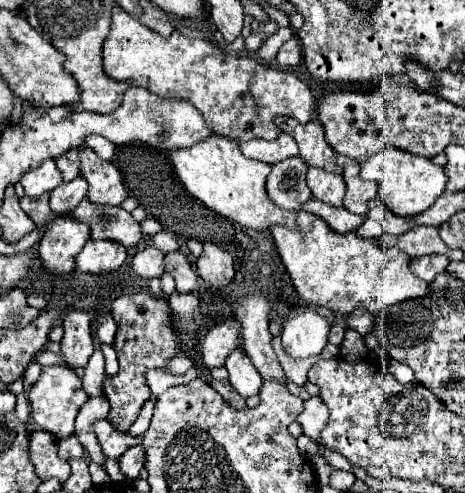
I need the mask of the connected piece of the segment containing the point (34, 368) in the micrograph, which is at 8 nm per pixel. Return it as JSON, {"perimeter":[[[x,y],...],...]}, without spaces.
{"perimeter":[[[32,360],[32,362],[26,366],[26,370],[24,370],[24,374],[22,374],[22,378],[24,378],[26,386],[32,386],[32,384],[38,380],[40,370],[42,370],[42,366],[40,366],[36,360]]]}

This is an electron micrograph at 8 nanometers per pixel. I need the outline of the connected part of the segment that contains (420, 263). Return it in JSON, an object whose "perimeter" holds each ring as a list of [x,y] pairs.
{"perimeter":[[[426,255],[418,256],[418,258],[412,258],[410,261],[410,269],[412,272],[422,278],[422,280],[434,280],[436,274],[444,272],[446,266],[448,266],[448,258],[445,255]]]}

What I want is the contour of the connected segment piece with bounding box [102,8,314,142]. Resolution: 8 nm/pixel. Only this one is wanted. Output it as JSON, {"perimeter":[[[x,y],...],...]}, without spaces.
{"perimeter":[[[114,8],[112,12],[112,30],[108,36],[108,42],[104,42],[104,72],[122,82],[128,80],[134,86],[146,88],[148,92],[168,98],[168,100],[186,100],[204,116],[208,128],[212,128],[214,134],[230,138],[230,140],[252,140],[264,138],[274,140],[278,137],[280,129],[276,126],[276,116],[292,116],[300,124],[306,124],[310,118],[314,118],[314,96],[310,88],[292,72],[284,70],[272,70],[262,64],[258,64],[254,58],[244,58],[236,54],[226,54],[216,44],[200,38],[188,38],[180,32],[172,32],[172,36],[166,40],[158,32],[146,28],[136,18],[132,18],[128,12]]]}

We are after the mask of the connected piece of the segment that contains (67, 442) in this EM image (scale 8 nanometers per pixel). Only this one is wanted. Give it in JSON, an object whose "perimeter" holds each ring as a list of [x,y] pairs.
{"perimeter":[[[68,436],[68,438],[60,440],[58,456],[64,458],[64,460],[70,460],[70,458],[82,458],[82,456],[84,456],[84,448],[82,448],[82,444],[78,442],[76,436]]]}

